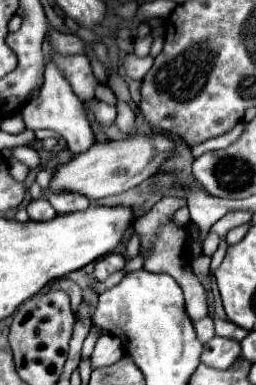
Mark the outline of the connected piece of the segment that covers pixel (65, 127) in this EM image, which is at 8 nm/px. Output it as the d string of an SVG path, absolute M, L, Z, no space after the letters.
M51 60L45 68L45 84L39 90L39 94L21 110L21 118L25 122L27 130L39 130L39 128L49 128L55 130L69 146L71 152L79 154L85 152L93 146L93 132L89 126L89 120L83 112L83 102L73 94L73 88L69 86L69 82L65 80L65 76L61 74L61 70L57 68L57 64Z

